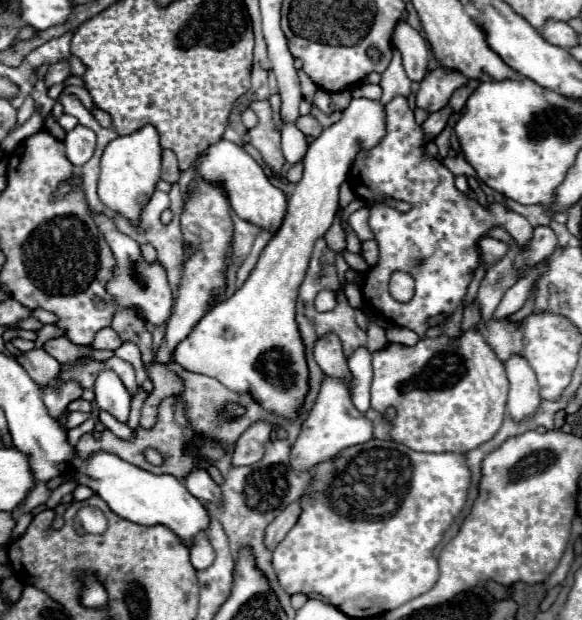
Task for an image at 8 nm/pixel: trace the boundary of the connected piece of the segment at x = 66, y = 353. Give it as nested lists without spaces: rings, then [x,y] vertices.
[[[67,336],[61,338],[53,338],[45,344],[45,350],[57,358],[61,364],[73,364],[79,358],[91,358],[97,362],[105,362],[113,356],[111,350],[97,350],[93,346],[79,346],[79,344],[71,344],[71,340],[67,340]]]

